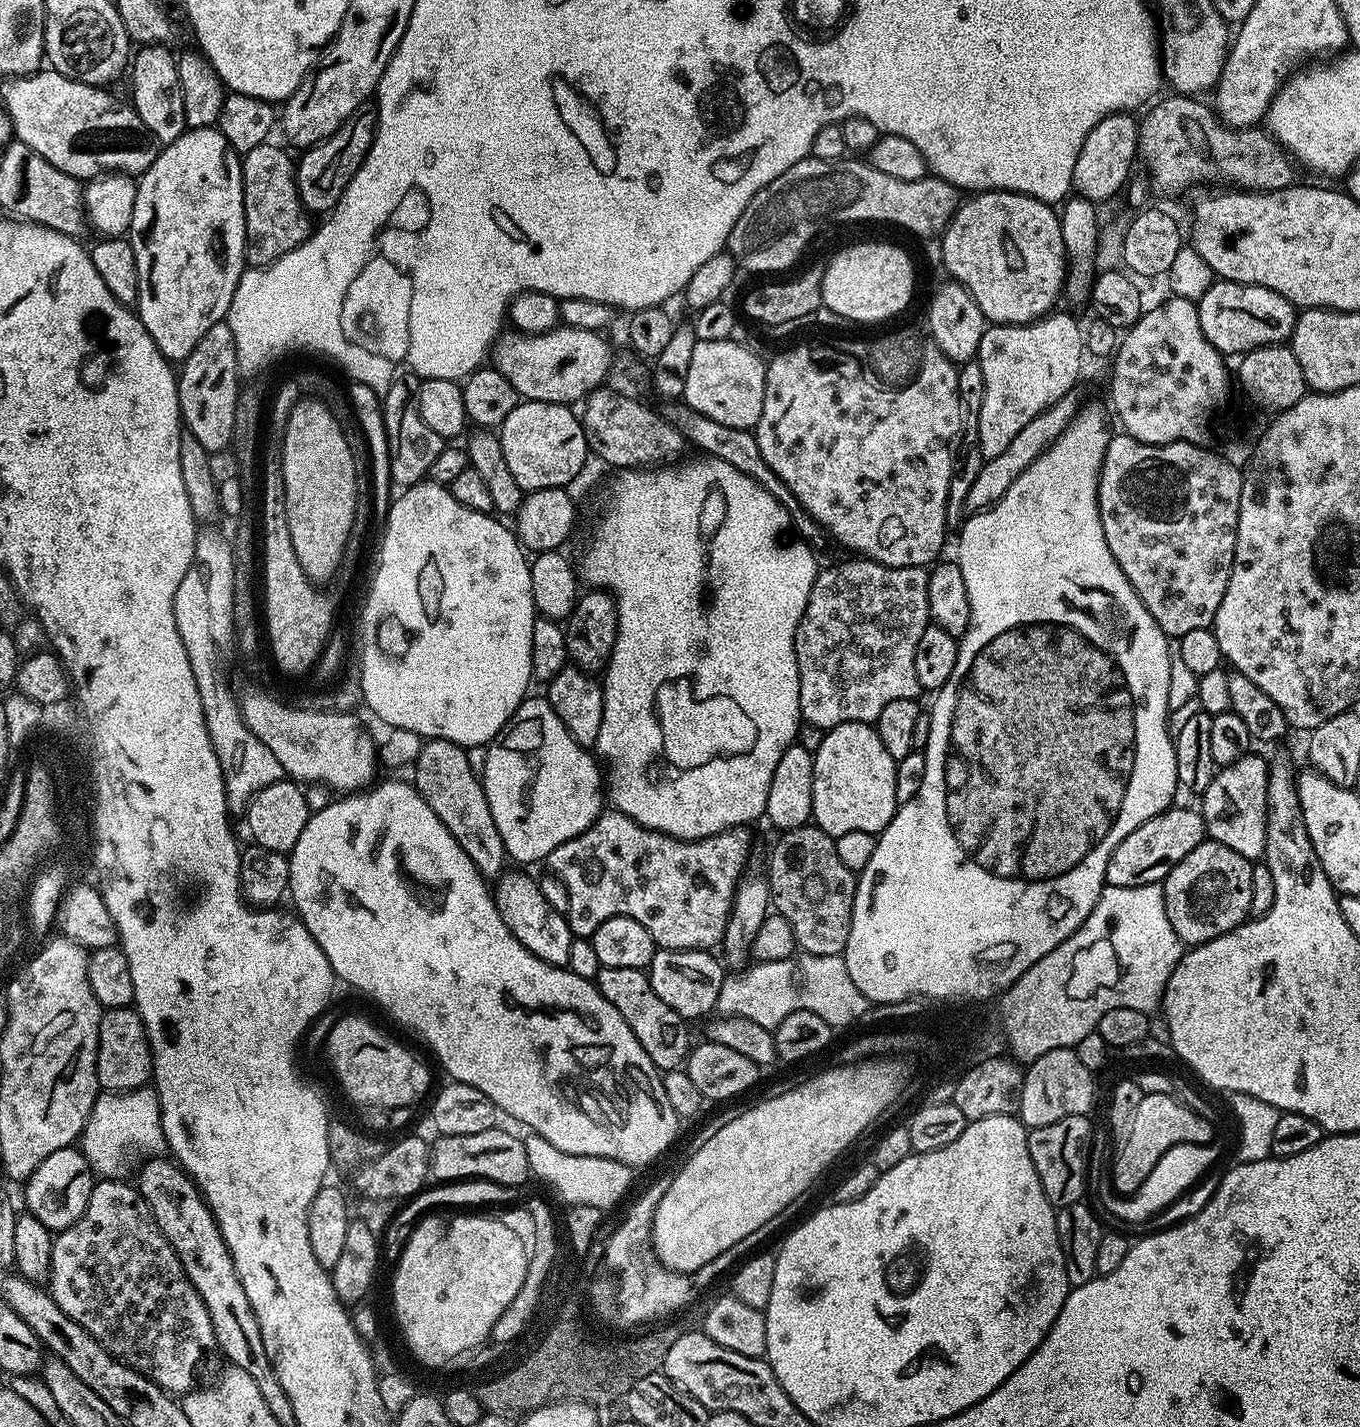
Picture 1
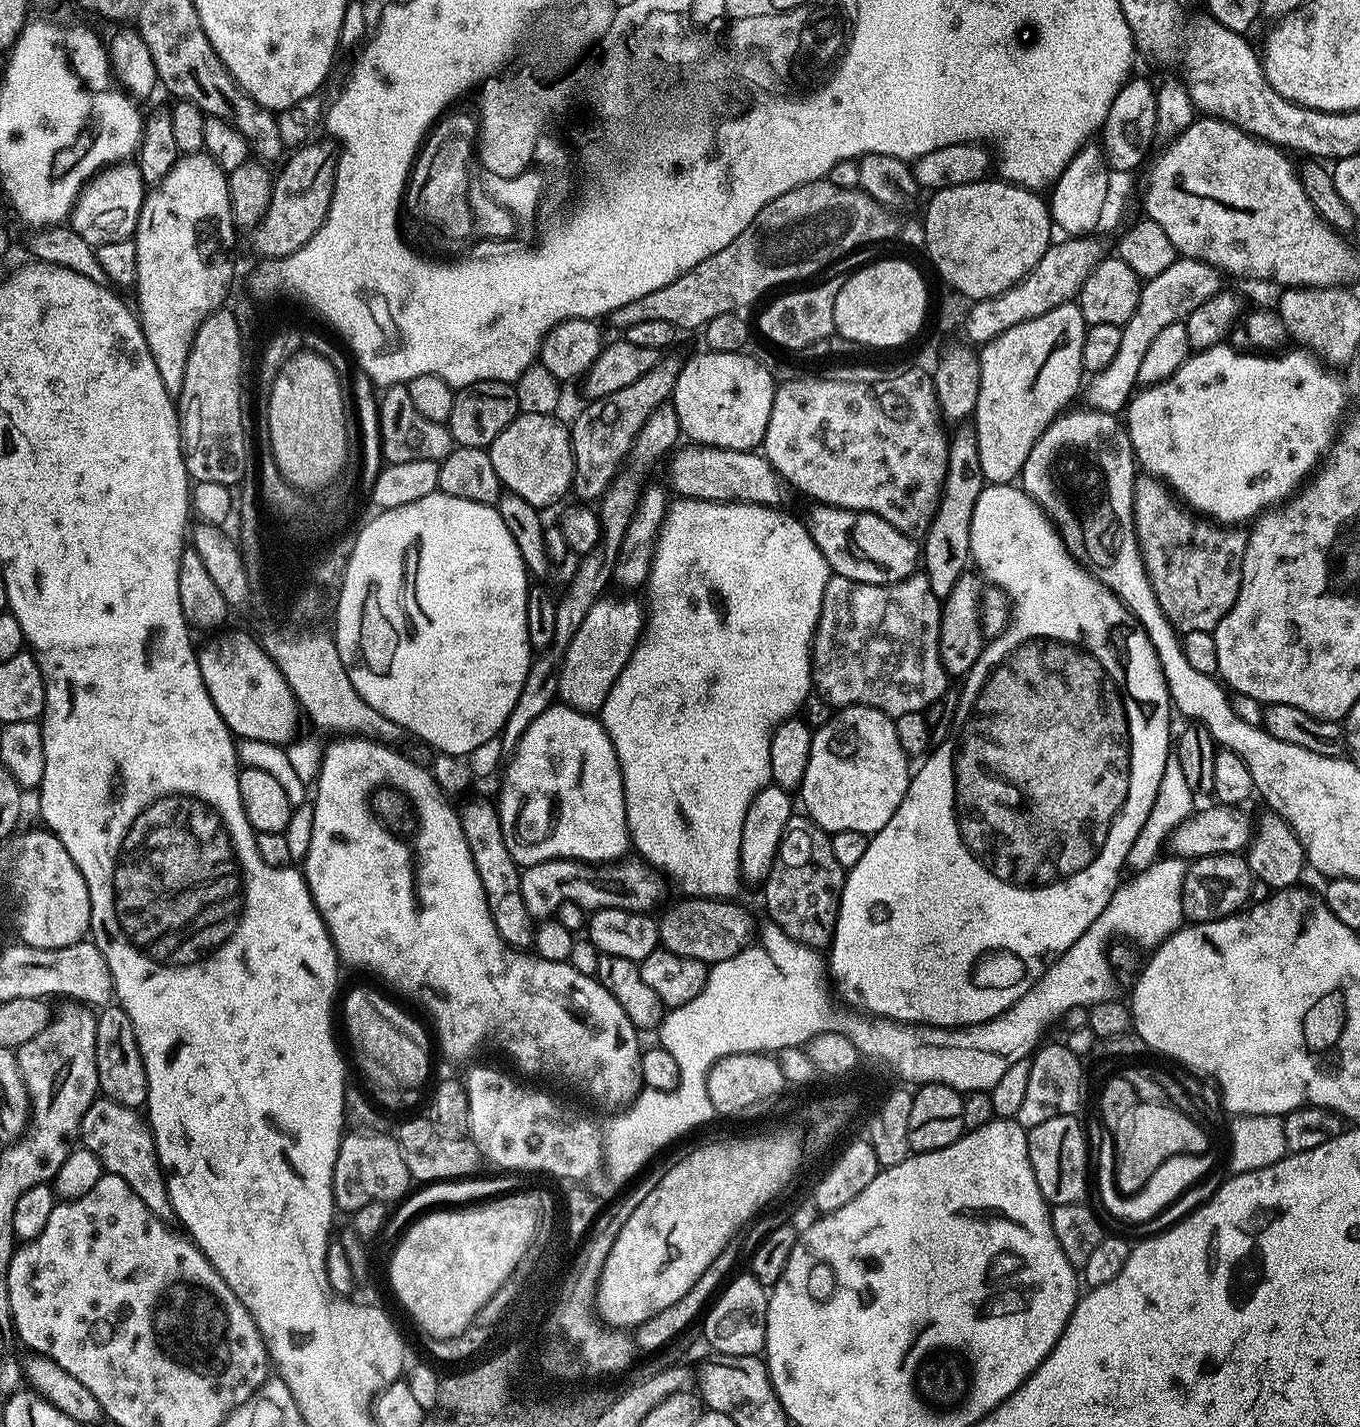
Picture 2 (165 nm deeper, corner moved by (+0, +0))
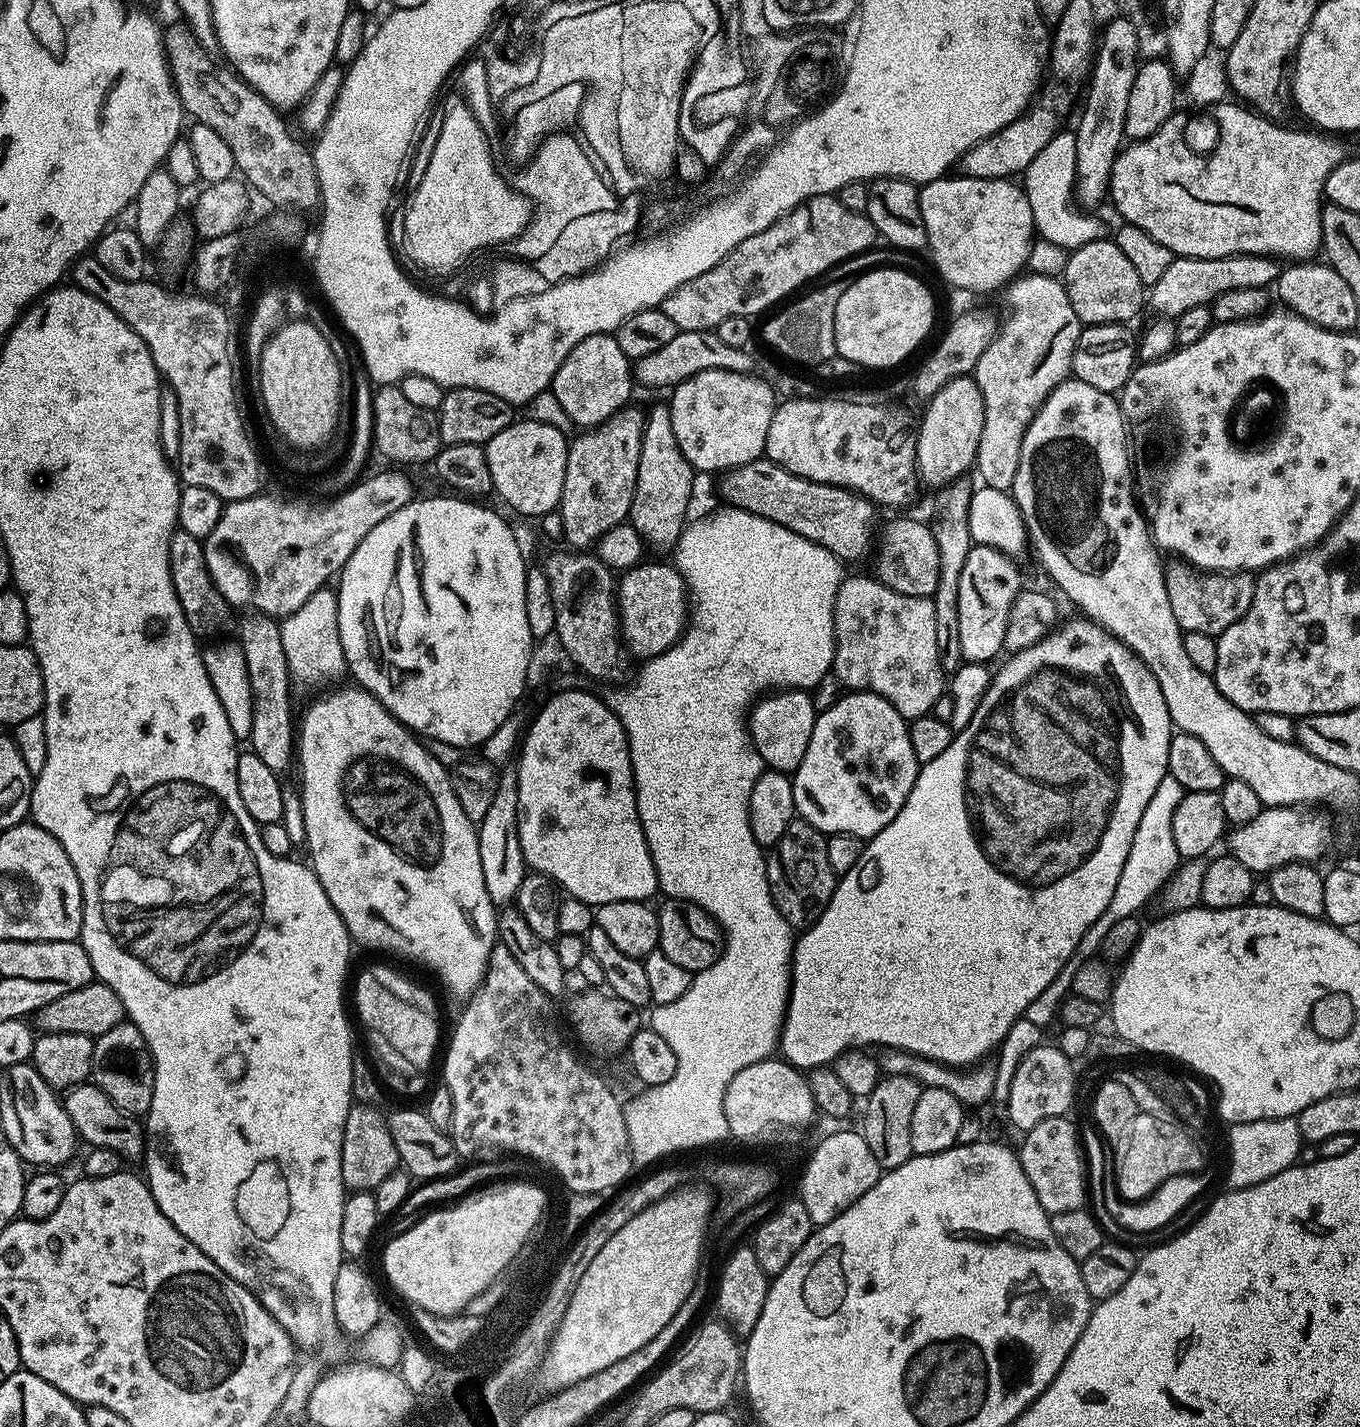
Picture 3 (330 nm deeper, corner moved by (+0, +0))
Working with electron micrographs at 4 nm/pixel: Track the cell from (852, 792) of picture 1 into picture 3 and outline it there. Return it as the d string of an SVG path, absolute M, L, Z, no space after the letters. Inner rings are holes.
M849 691L830 710L819 713L814 734L810 734L810 746L806 746L806 758L802 758L792 776L799 819L807 820L825 834L849 832L861 838L877 836L902 810L922 767L916 760L908 726L909 721L886 698L873 692Z

